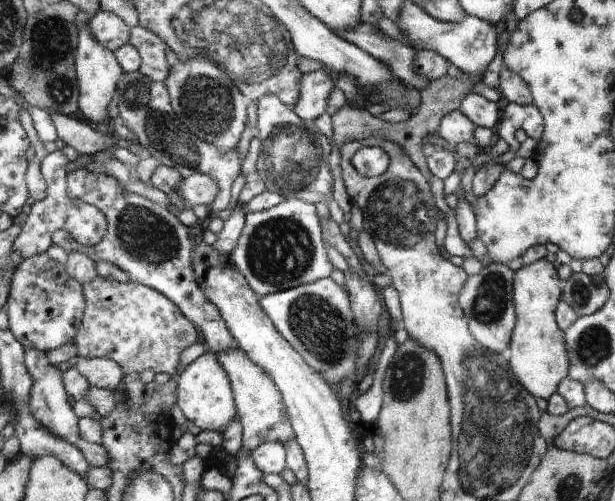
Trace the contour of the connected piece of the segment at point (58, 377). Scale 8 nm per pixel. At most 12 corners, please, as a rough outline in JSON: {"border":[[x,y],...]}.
{"border":[[27,348],[34,377],[32,414],[57,437],[78,444],[65,367]]}

